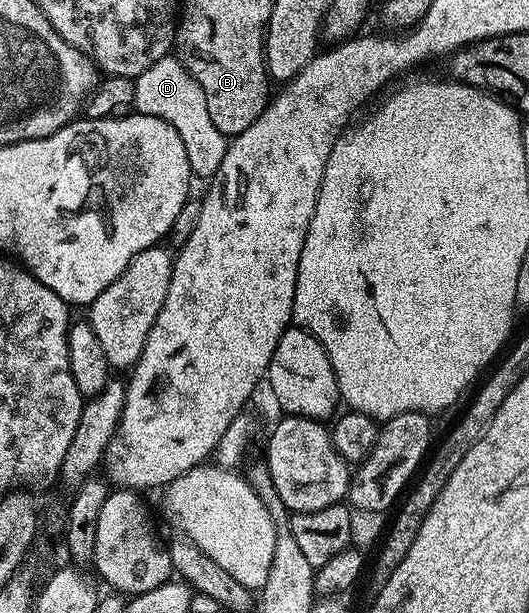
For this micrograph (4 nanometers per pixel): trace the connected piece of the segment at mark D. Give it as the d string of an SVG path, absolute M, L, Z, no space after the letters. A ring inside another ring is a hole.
M171 54L163 56L134 81L134 109L142 116L159 117L168 121L185 144L192 173L196 177L206 177L205 179L214 177L218 173L229 142L223 132L214 126L209 117L204 91L189 75L182 61Z

